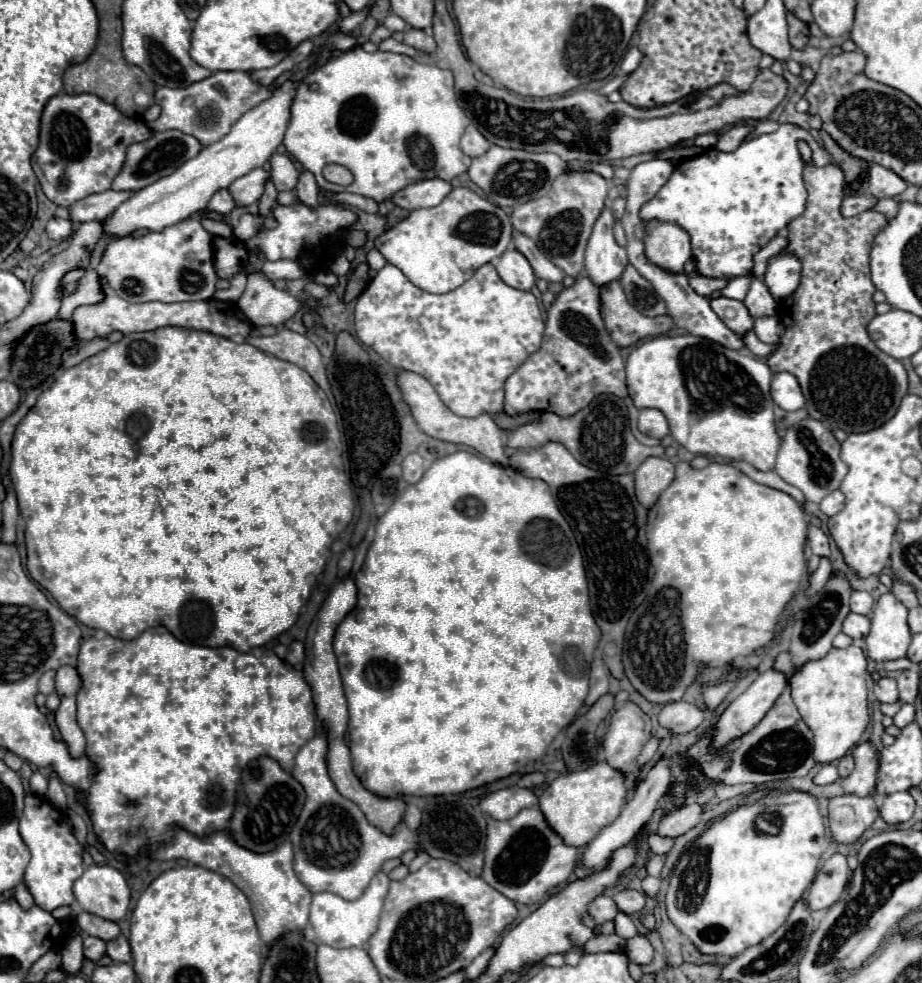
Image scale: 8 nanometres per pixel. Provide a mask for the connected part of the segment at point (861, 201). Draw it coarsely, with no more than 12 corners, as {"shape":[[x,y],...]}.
{"shape":[[851,196],[841,204],[843,216],[857,216],[873,208],[871,196]]}

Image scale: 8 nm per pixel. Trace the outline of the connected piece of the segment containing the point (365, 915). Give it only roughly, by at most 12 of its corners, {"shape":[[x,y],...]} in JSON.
{"shape":[[389,878],[359,900],[313,894],[309,924],[321,944],[361,948],[377,930]]}

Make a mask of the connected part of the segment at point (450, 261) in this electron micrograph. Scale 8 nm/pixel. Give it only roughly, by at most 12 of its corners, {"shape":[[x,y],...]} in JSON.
{"shape":[[469,188],[373,244],[445,294],[511,248],[509,216]]}

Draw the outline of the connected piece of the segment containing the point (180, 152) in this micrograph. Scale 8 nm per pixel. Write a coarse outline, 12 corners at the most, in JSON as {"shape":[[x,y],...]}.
{"shape":[[179,130],[127,148],[113,190],[137,192],[195,158],[201,144]]}

